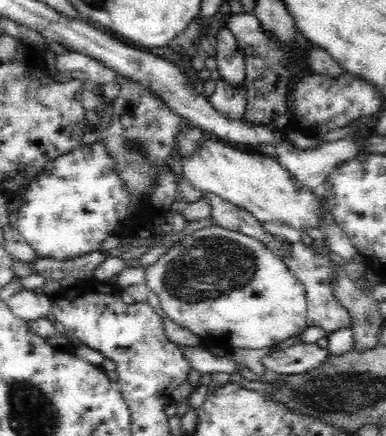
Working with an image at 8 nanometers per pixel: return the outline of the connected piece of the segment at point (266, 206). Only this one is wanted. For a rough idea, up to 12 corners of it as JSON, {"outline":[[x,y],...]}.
{"outline":[[206,134],[181,158],[195,189],[261,223],[317,225],[319,205],[276,159]]}

